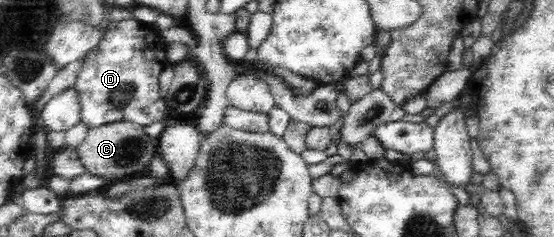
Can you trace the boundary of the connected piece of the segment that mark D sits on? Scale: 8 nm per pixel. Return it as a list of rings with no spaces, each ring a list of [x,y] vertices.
[[[135,17],[109,23],[99,45],[83,58],[81,69],[73,85],[79,95],[80,117],[83,125],[92,131],[116,122],[132,122],[143,128],[153,123],[163,122],[167,117],[166,102],[159,93],[159,75],[167,64],[166,53],[167,45],[161,35],[151,31],[148,25],[139,22]]]

